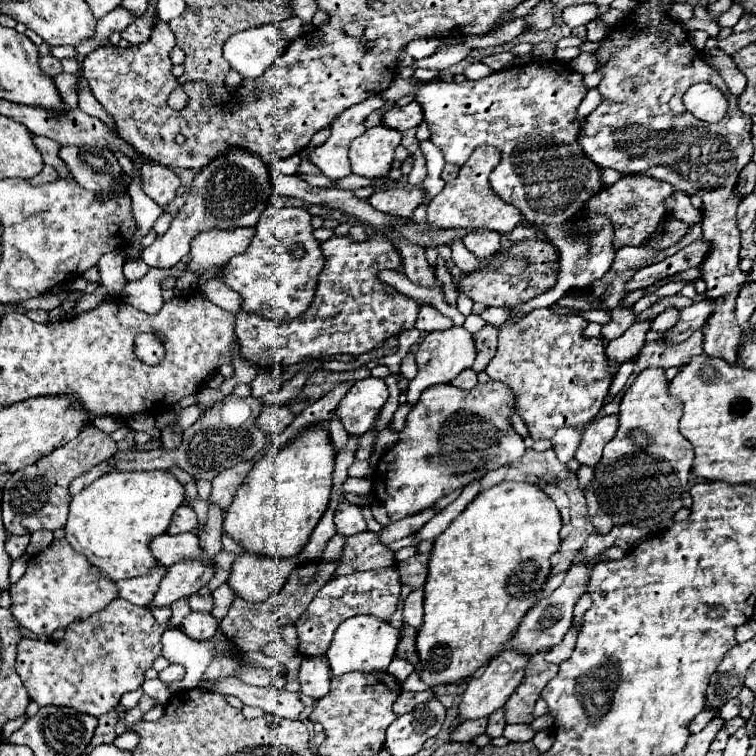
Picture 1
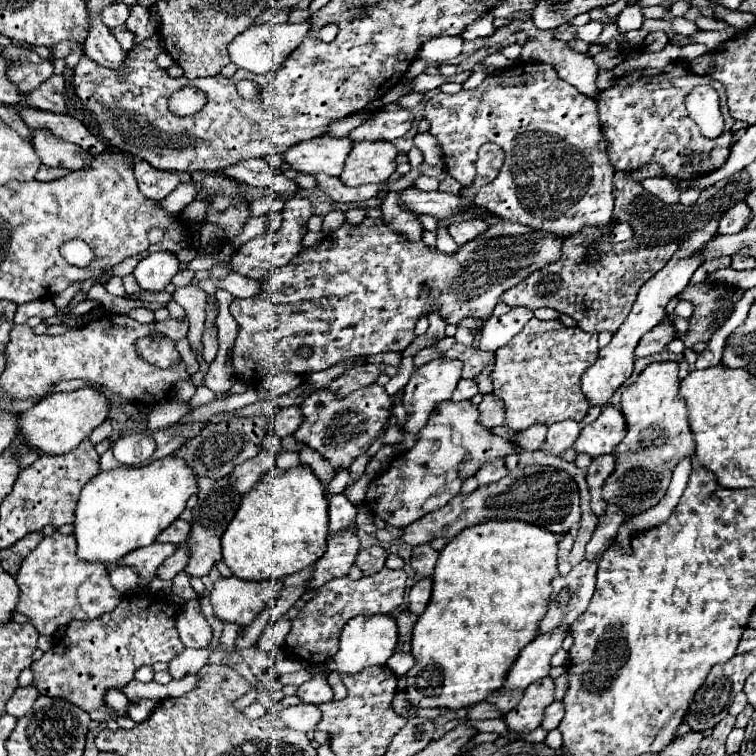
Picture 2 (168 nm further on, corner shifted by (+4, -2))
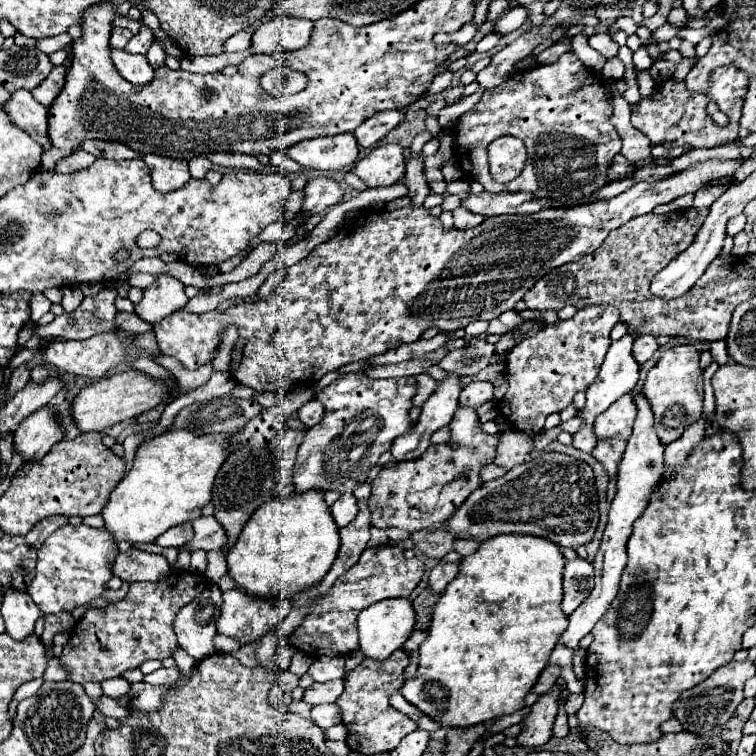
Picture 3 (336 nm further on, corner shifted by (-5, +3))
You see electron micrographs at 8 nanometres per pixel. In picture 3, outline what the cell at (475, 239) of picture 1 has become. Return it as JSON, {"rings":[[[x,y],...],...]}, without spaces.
{"rings":[[[464,206],[454,210],[454,228],[458,228],[458,230],[468,230],[468,228],[474,228],[474,226],[478,226],[482,222],[484,222],[484,216],[472,214]]]}

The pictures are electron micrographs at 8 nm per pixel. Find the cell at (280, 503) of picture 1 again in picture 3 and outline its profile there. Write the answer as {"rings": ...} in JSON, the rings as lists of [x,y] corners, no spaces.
{"rings":[[[312,490],[312,494],[300,494],[300,498],[274,498],[252,514],[240,538],[226,554],[228,576],[236,582],[236,588],[244,590],[248,596],[292,600],[292,596],[308,590],[308,586],[320,584],[338,556],[338,544],[338,526],[330,514],[330,508],[324,504],[324,494],[316,494],[316,490]]]}

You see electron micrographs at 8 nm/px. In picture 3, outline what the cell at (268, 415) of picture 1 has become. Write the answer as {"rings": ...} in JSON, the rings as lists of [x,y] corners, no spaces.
{"rings":[[[316,398],[298,410],[298,420],[308,428],[316,426],[322,418],[324,418],[324,406],[320,406],[320,402]]]}

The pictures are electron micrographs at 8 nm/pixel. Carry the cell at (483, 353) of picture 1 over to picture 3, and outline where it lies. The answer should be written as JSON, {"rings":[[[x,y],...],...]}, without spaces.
{"rings":[[[474,338],[464,348],[446,354],[438,366],[452,374],[478,374],[482,368],[490,364],[492,354],[492,344],[488,344],[484,338]]]}

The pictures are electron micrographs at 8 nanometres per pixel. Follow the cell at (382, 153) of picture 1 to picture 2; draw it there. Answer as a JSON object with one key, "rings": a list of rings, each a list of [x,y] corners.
{"rings":[[[361,141],[347,155],[345,169],[339,179],[347,187],[387,181],[395,173],[397,149],[391,141]]]}

